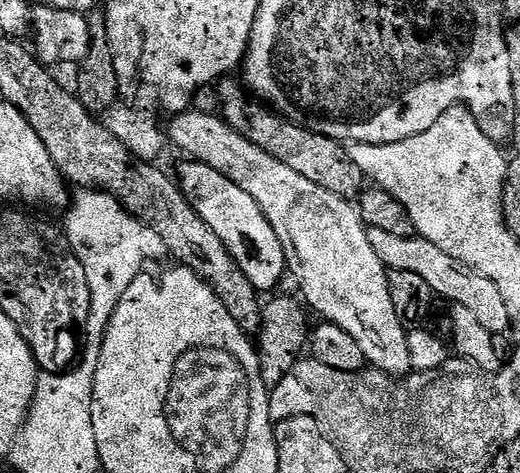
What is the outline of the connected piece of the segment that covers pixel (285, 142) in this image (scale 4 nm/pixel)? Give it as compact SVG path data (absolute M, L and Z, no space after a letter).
M233 79L222 80L219 85L221 88L219 113L226 125L230 125L236 133L255 143L255 147L259 147L267 155L279 159L279 163L287 163L287 167L303 175L303 179L311 179L314 187L328 196L348 199L353 196L356 198L362 192L361 169L349 158L349 153L345 150L348 148L342 142L312 133L310 129L304 129L296 121L289 120L288 116L281 114L280 117L279 114L269 110L272 108L256 100L249 101L250 94L240 84L237 86L235 82L229 80Z

